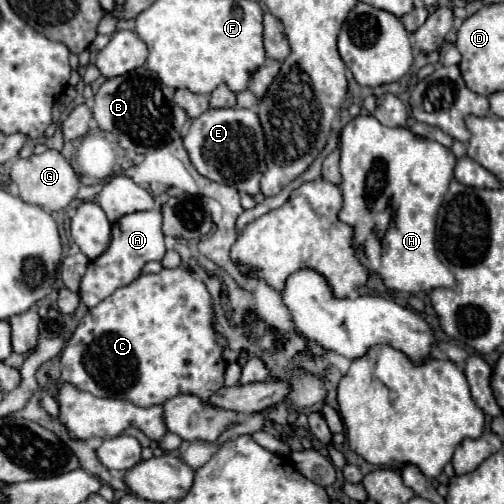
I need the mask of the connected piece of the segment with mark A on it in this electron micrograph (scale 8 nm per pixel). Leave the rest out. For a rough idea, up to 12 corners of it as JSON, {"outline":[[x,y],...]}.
{"outline":[[160,210],[112,224],[80,298],[94,308],[166,254]]}

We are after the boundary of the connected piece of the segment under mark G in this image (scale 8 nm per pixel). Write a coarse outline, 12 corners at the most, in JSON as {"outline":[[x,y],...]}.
{"outline":[[58,150],[18,158],[20,198],[64,210],[80,188]]}

